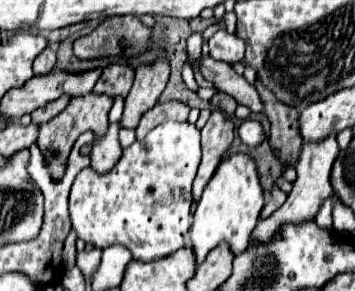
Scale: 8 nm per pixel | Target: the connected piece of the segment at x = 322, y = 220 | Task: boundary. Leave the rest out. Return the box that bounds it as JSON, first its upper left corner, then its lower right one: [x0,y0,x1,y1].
[315,196,335,230]

